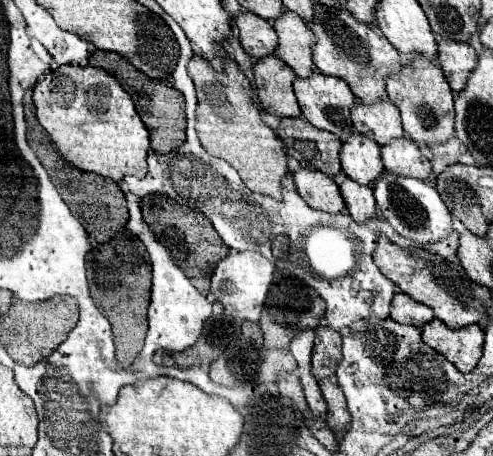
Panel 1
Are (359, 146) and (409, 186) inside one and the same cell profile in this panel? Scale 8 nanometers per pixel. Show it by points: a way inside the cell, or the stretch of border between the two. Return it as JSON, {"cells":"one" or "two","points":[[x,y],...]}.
{"cells":"two","points":[[372,186],[381,177],[382,171],[384,170]]}

